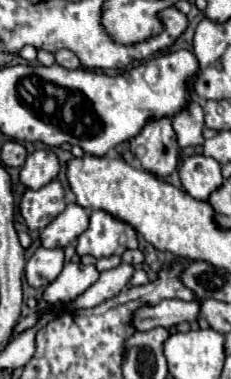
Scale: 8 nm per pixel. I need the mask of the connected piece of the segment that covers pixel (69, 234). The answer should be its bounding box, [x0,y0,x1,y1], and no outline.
[40,203,88,249]

